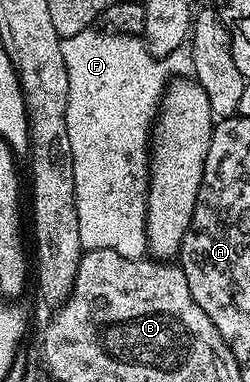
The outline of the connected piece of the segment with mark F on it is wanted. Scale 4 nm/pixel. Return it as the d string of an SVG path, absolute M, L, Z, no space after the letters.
M92 26L72 36L61 39L61 58L65 58L65 70L69 74L69 102L65 106L65 126L69 130L69 146L73 154L73 186L77 202L77 226L81 230L81 242L87 250L113 250L113 254L121 254L130 260L141 260L148 255L147 251L147 182L149 179L149 137L153 125L159 115L168 84L173 77L187 78L195 71L193 58L186 47L181 47L170 56L154 56L147 48L146 39L139 36L126 36L123 32L104 30Z

